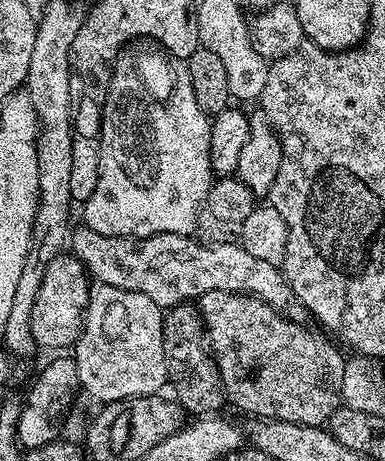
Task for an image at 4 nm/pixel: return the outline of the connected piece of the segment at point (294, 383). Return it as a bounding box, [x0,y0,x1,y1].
[197,290,345,426]

